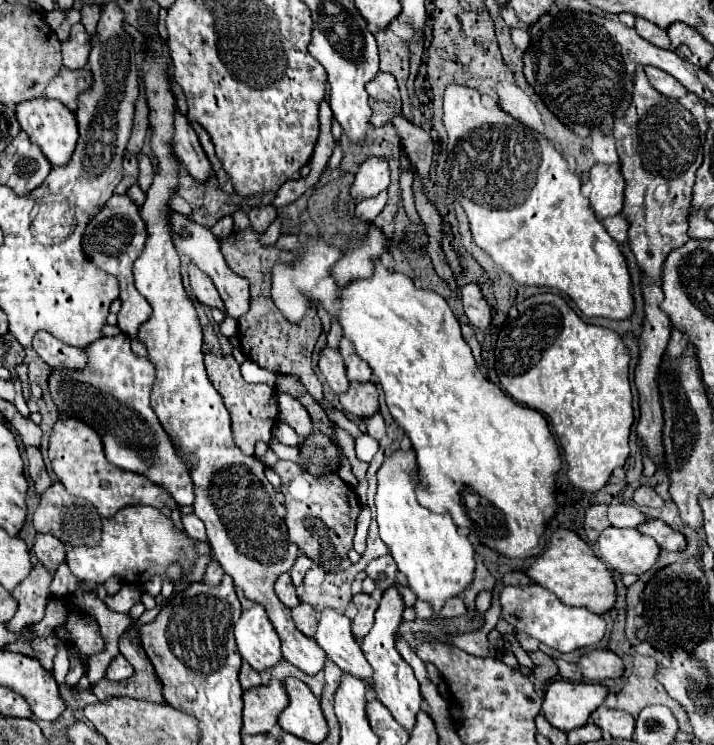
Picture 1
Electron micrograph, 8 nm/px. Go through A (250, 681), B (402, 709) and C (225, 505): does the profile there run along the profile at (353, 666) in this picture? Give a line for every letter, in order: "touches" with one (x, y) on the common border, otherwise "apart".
A: apart
B: touches (369, 664)
C: touches (320, 647)

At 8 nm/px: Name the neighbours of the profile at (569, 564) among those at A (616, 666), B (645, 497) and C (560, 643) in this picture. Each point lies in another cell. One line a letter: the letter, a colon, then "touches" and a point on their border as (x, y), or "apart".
A: apart
B: apart
C: touches (563, 601)

